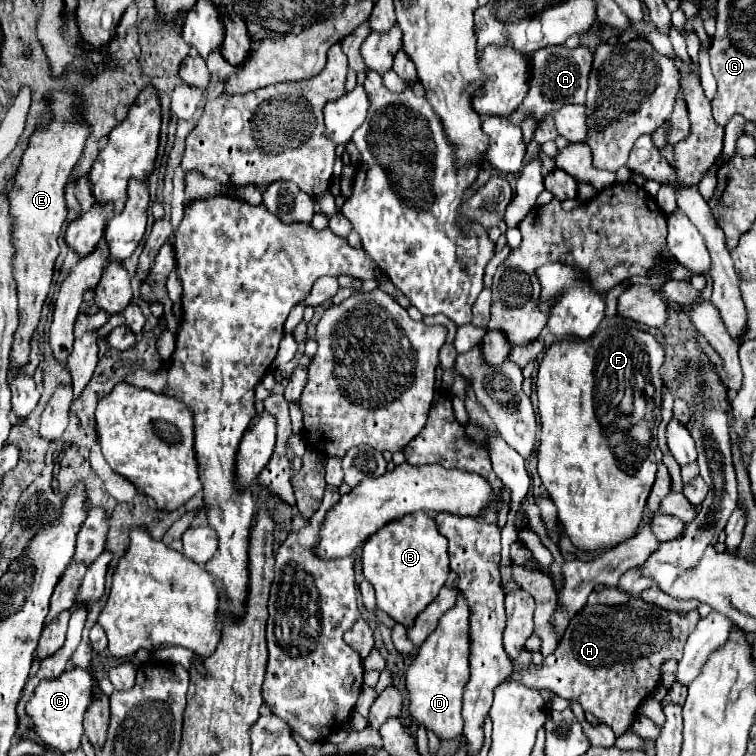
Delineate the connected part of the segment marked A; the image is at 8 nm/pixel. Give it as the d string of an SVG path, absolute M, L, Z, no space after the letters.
M580 44L576 48L562 46L550 46L534 52L530 56L532 64L532 76L530 76L530 90L520 104L520 108L510 116L510 120L520 126L526 118L534 118L536 124L544 120L546 114L558 112L566 104L586 104L586 92L588 92L588 78L592 72L594 54L586 44Z

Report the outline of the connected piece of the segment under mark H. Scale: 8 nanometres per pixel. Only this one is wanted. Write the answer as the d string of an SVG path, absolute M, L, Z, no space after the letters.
M630 598L626 604L620 606L584 606L580 612L574 614L558 644L558 650L544 660L542 668L538 670L534 664L524 672L514 668L512 678L524 682L530 688L546 688L562 698L576 700L584 708L584 712L592 712L602 724L608 724L614 730L614 734L620 736L634 722L640 702L648 698L658 686L660 664L664 660L682 660L684 644L690 632L696 628L698 620L698 610L686 614L666 612L654 604L646 604L642 598Z

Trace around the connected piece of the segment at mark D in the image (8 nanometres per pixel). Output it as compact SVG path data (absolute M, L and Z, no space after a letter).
M462 592L456 604L440 618L438 628L420 646L412 666L406 672L410 692L410 716L432 730L438 738L450 740L462 734L462 692L470 678L470 606Z

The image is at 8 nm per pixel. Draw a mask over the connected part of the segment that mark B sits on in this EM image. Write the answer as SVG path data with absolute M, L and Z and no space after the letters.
M424 512L388 522L362 548L364 578L376 590L378 608L402 626L414 624L414 618L438 596L450 572L448 564L448 540L438 532L434 518Z

